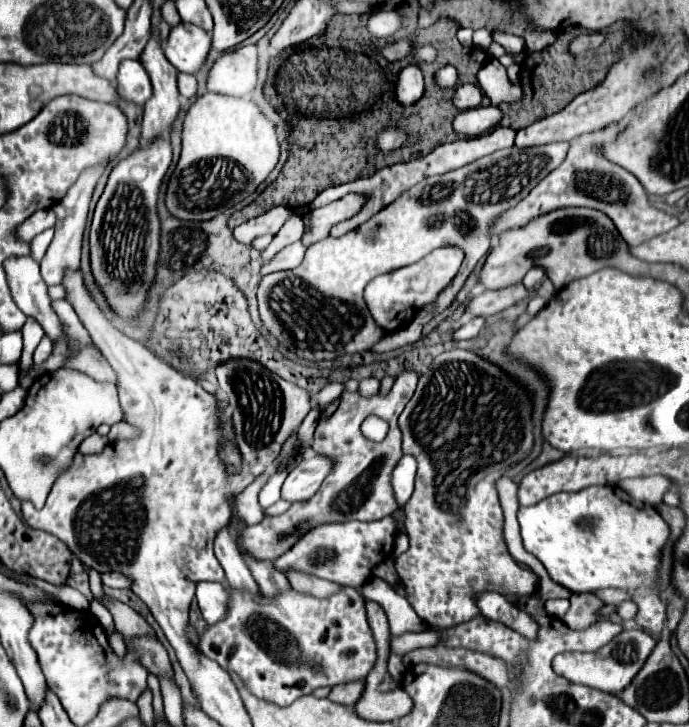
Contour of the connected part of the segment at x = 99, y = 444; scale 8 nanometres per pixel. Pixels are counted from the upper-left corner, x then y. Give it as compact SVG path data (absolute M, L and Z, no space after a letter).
M91 434L89 438L85 438L83 442L81 442L81 446L79 446L79 452L83 452L83 454L95 454L95 452L101 452L101 448L107 444L109 440L107 440L107 436L101 436L101 434Z

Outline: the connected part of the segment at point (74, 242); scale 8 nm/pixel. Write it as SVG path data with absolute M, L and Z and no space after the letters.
M104 166L91 168L91 172L83 172L83 176L73 184L73 188L67 192L67 196L55 204L55 214L59 216L59 224L55 226L55 238L45 252L41 260L41 276L47 286L57 286L63 284L63 278L69 270L79 270L79 258L81 258L81 240L83 240L83 230L85 230L85 220L87 220L87 210L91 201L91 194L95 188L97 178L101 176Z

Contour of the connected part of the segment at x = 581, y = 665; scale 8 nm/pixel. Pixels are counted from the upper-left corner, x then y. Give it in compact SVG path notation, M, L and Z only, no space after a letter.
M623 630L615 642L603 646L599 652L591 652L591 654L581 654L581 652L563 652L559 656L555 656L553 660L553 670L575 682L575 684L585 684L609 694L621 694L631 682L633 678L639 674L639 668L643 668L645 660L649 658L649 654L653 652L653 648L657 646L655 638L651 638L647 632L643 630Z

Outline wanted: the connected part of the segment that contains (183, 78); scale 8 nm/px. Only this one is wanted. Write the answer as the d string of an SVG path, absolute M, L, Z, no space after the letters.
M179 74L179 92L185 98L195 98L197 96L197 80L195 80L195 76Z

